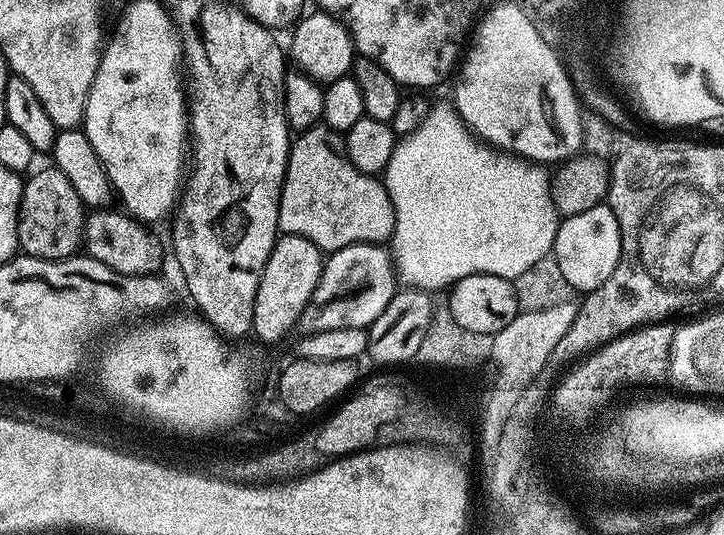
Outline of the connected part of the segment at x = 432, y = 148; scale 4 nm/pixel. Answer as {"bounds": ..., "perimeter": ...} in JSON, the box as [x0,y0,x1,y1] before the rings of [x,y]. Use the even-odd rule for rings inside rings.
{"bounds":[382,104,560,290],"perimeter":[[[436,104],[421,126],[414,130],[413,133],[405,135],[397,143],[394,154],[382,173],[384,189],[390,194],[390,202],[396,211],[396,229],[394,229],[390,237],[390,251],[394,257],[395,267],[398,269],[399,279],[405,285],[425,290],[444,287],[444,289],[447,289],[462,278],[473,276],[476,273],[494,274],[496,277],[515,280],[530,267],[534,266],[534,263],[547,259],[555,247],[560,218],[552,202],[549,173],[543,170],[545,169],[541,165],[525,159],[513,158],[508,153],[497,151],[482,143],[465,127],[454,107],[448,104],[447,106],[444,104],[437,106]]]}

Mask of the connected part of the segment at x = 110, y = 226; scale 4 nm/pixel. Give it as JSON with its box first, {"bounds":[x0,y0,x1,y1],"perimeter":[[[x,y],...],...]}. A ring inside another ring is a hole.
{"bounds":[82,206,166,276],"perimeter":[[[104,206],[92,210],[84,217],[82,248],[87,255],[93,256],[102,266],[110,266],[118,274],[127,276],[150,276],[159,273],[160,263],[166,256],[166,248],[160,245],[156,236],[151,236],[149,229],[141,221],[132,219],[123,211],[111,212],[111,207]]]}

